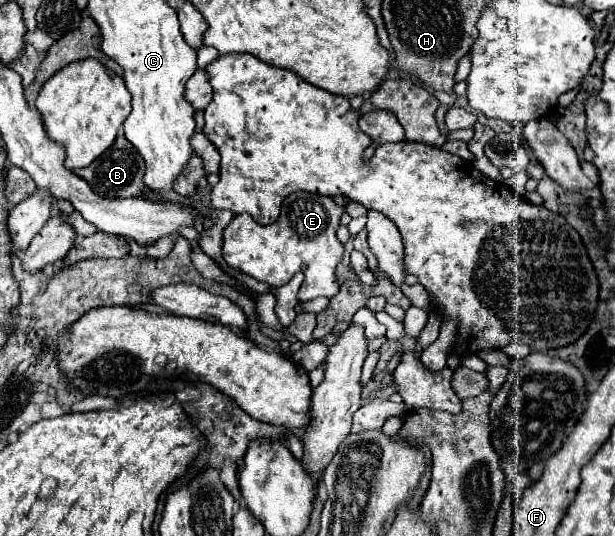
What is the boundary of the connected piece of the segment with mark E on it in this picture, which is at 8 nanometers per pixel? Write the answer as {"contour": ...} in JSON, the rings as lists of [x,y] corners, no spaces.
{"contour":[[[305,191],[291,193],[289,197],[283,199],[279,219],[271,225],[259,225],[249,213],[235,215],[233,221],[223,231],[223,259],[229,263],[229,267],[239,269],[245,275],[251,275],[263,283],[273,285],[273,287],[285,285],[297,271],[303,271],[305,281],[301,285],[301,299],[299,301],[307,301],[307,299],[315,299],[315,297],[329,297],[331,299],[333,295],[339,293],[335,267],[341,261],[343,245],[339,243],[335,233],[339,229],[339,221],[341,221],[343,213],[345,213],[345,207],[337,205],[331,197],[305,193]]]}

